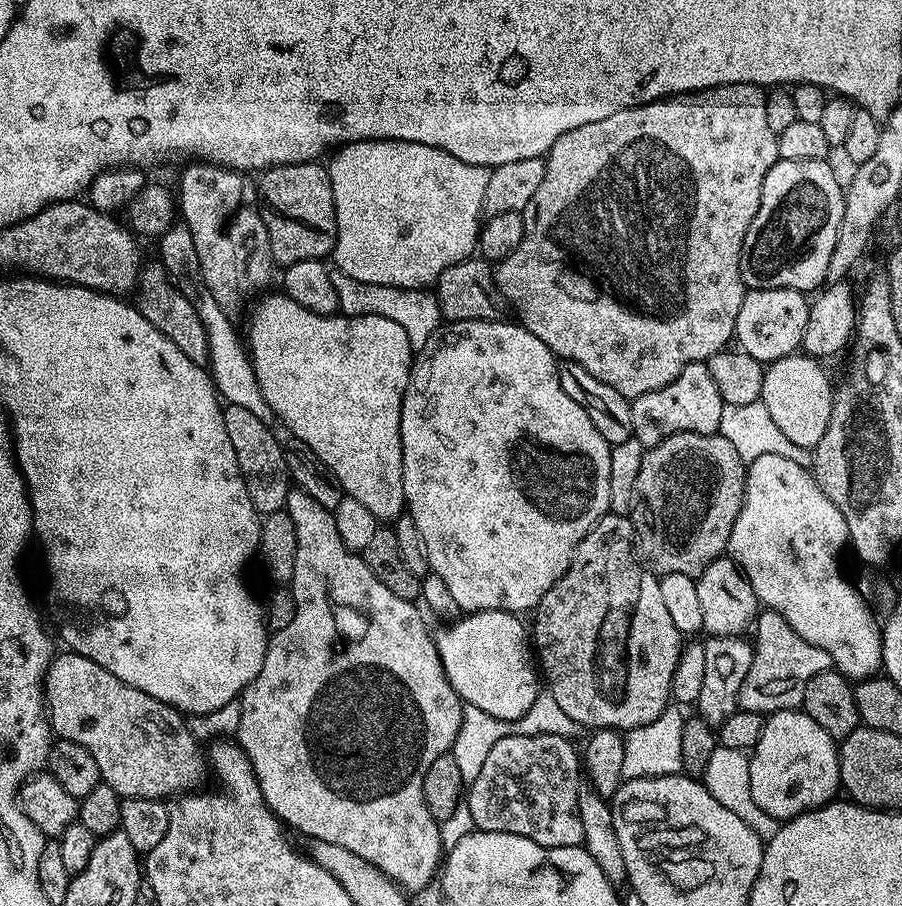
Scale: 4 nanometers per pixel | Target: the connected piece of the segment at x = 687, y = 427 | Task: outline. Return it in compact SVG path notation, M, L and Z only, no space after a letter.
M701 362L686 366L686 370L682 370L682 374L678 374L678 378L674 378L674 382L670 382L658 390L650 390L650 394L635 397L631 401L631 405L632 435L638 438L638 442L644 444L645 449L649 449L679 432L697 432L707 436L719 433L725 403L722 394L718 394L718 386L714 386L714 378L710 378L707 363Z

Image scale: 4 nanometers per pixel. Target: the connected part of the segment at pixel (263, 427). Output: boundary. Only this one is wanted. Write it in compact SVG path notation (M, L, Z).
M230 404L224 408L224 425L226 434L230 437L230 446L234 446L234 454L238 458L240 473L246 482L248 500L254 502L256 513L266 517L285 511L290 477L284 457L284 444L276 441L275 434L268 429L269 425L265 420L250 414L250 410L245 410L242 406Z

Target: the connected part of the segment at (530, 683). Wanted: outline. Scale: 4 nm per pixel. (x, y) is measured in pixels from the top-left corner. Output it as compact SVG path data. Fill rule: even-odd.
M469 612L445 623L448 625L434 636L440 665L444 667L446 678L461 701L465 705L478 706L478 710L499 720L522 718L522 714L530 710L534 698L542 690L541 681L538 679L538 668L534 663L534 652L530 647L530 632L526 624L520 620L523 619L514 612Z

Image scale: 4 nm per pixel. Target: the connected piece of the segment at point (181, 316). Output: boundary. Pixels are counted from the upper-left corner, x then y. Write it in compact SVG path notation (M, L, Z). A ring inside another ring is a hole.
M145 263L140 269L140 283L134 296L134 303L141 314L159 332L166 334L190 362L204 366L208 364L210 342L206 338L206 326L202 326L202 318L198 318L198 310L188 301L187 291L176 289L174 281L168 277L168 272L160 264Z

